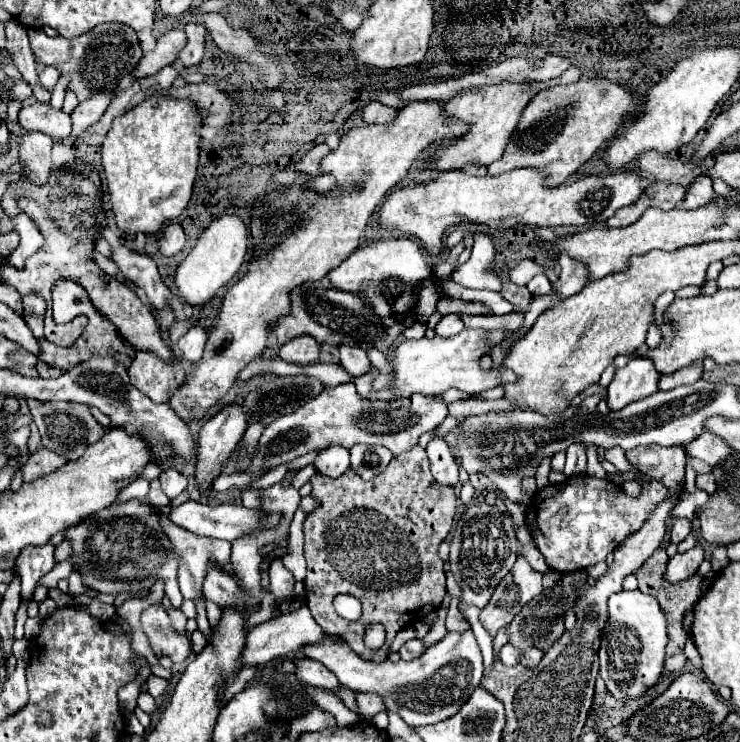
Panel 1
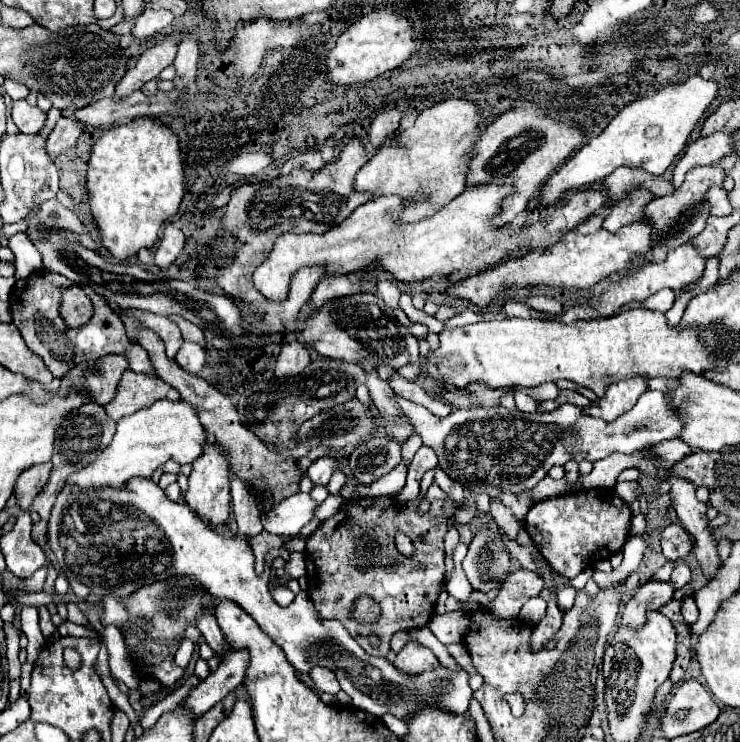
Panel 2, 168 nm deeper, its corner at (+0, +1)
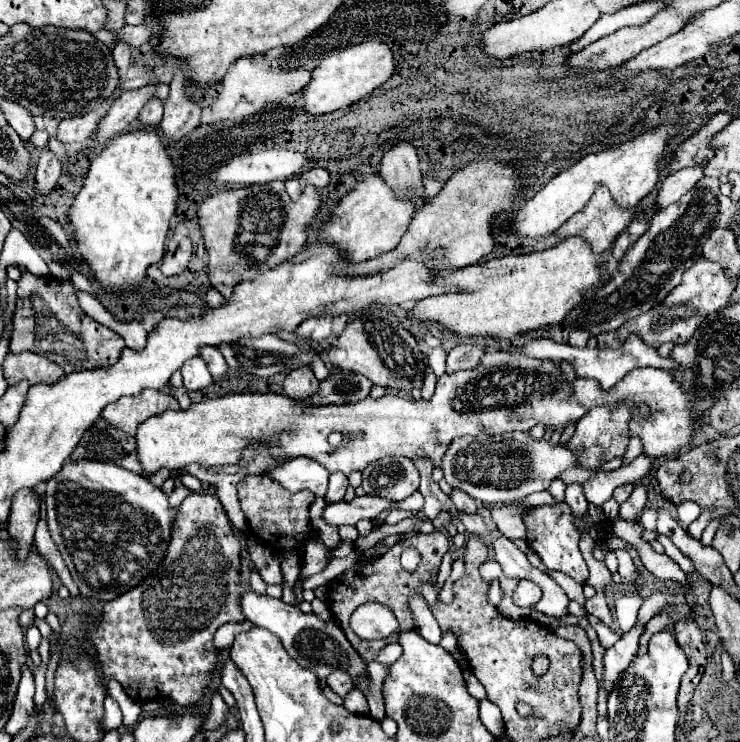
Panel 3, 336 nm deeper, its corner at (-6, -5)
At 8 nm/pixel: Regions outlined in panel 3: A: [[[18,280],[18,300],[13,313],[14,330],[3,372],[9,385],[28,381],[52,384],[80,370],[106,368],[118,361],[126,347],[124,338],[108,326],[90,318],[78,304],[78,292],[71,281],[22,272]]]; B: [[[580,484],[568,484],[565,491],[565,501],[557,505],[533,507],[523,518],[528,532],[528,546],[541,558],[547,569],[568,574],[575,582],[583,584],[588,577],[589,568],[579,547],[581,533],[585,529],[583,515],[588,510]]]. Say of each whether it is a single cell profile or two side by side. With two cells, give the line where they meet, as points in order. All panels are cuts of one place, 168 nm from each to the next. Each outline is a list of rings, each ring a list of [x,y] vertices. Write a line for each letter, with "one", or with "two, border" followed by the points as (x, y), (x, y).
A: two, border (10, 351), (17, 353), (28, 350), (45, 355), (60, 367), (64, 375)
B: two, border (565, 501), (575, 517), (576, 524), (581, 532)

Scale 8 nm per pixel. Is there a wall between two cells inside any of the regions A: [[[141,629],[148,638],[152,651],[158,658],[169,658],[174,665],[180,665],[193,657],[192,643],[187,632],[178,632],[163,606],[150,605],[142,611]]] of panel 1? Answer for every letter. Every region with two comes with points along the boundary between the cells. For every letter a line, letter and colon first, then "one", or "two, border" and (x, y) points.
A: one

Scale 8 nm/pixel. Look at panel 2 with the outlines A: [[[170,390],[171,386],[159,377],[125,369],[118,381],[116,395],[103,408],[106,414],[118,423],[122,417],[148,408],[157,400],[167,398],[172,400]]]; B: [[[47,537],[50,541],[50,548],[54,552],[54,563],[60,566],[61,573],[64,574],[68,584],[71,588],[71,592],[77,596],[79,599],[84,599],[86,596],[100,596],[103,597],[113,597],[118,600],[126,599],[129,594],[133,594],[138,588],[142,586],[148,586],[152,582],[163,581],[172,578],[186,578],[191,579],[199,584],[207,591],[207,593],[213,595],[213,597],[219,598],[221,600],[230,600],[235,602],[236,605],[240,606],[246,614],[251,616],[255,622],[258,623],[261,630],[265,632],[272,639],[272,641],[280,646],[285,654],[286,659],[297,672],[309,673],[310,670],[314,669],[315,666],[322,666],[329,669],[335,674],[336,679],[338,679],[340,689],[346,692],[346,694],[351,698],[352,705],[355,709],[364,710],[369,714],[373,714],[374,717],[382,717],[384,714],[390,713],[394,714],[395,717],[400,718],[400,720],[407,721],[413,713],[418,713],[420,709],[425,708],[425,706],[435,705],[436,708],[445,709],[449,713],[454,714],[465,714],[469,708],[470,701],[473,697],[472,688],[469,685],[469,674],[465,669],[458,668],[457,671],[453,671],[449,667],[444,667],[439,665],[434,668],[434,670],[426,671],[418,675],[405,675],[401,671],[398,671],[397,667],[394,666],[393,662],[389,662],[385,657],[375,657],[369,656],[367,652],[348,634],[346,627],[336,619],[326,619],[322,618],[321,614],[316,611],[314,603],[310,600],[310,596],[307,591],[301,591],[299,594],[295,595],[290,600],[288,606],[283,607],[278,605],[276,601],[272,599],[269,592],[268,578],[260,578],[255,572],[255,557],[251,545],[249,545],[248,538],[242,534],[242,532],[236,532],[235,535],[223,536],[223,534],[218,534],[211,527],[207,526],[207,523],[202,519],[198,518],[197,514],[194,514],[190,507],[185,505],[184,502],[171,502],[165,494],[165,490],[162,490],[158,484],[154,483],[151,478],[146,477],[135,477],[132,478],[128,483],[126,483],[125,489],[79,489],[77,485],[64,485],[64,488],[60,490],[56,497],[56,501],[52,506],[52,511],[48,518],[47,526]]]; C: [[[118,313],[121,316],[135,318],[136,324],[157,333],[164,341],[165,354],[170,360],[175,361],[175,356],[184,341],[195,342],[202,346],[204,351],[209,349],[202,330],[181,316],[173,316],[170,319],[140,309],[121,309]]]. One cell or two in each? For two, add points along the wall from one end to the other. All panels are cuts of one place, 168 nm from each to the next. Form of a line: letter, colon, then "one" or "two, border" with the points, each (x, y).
A: one
B: one
C: two, border (170, 319), (177, 325), (181, 336), (185, 340)

